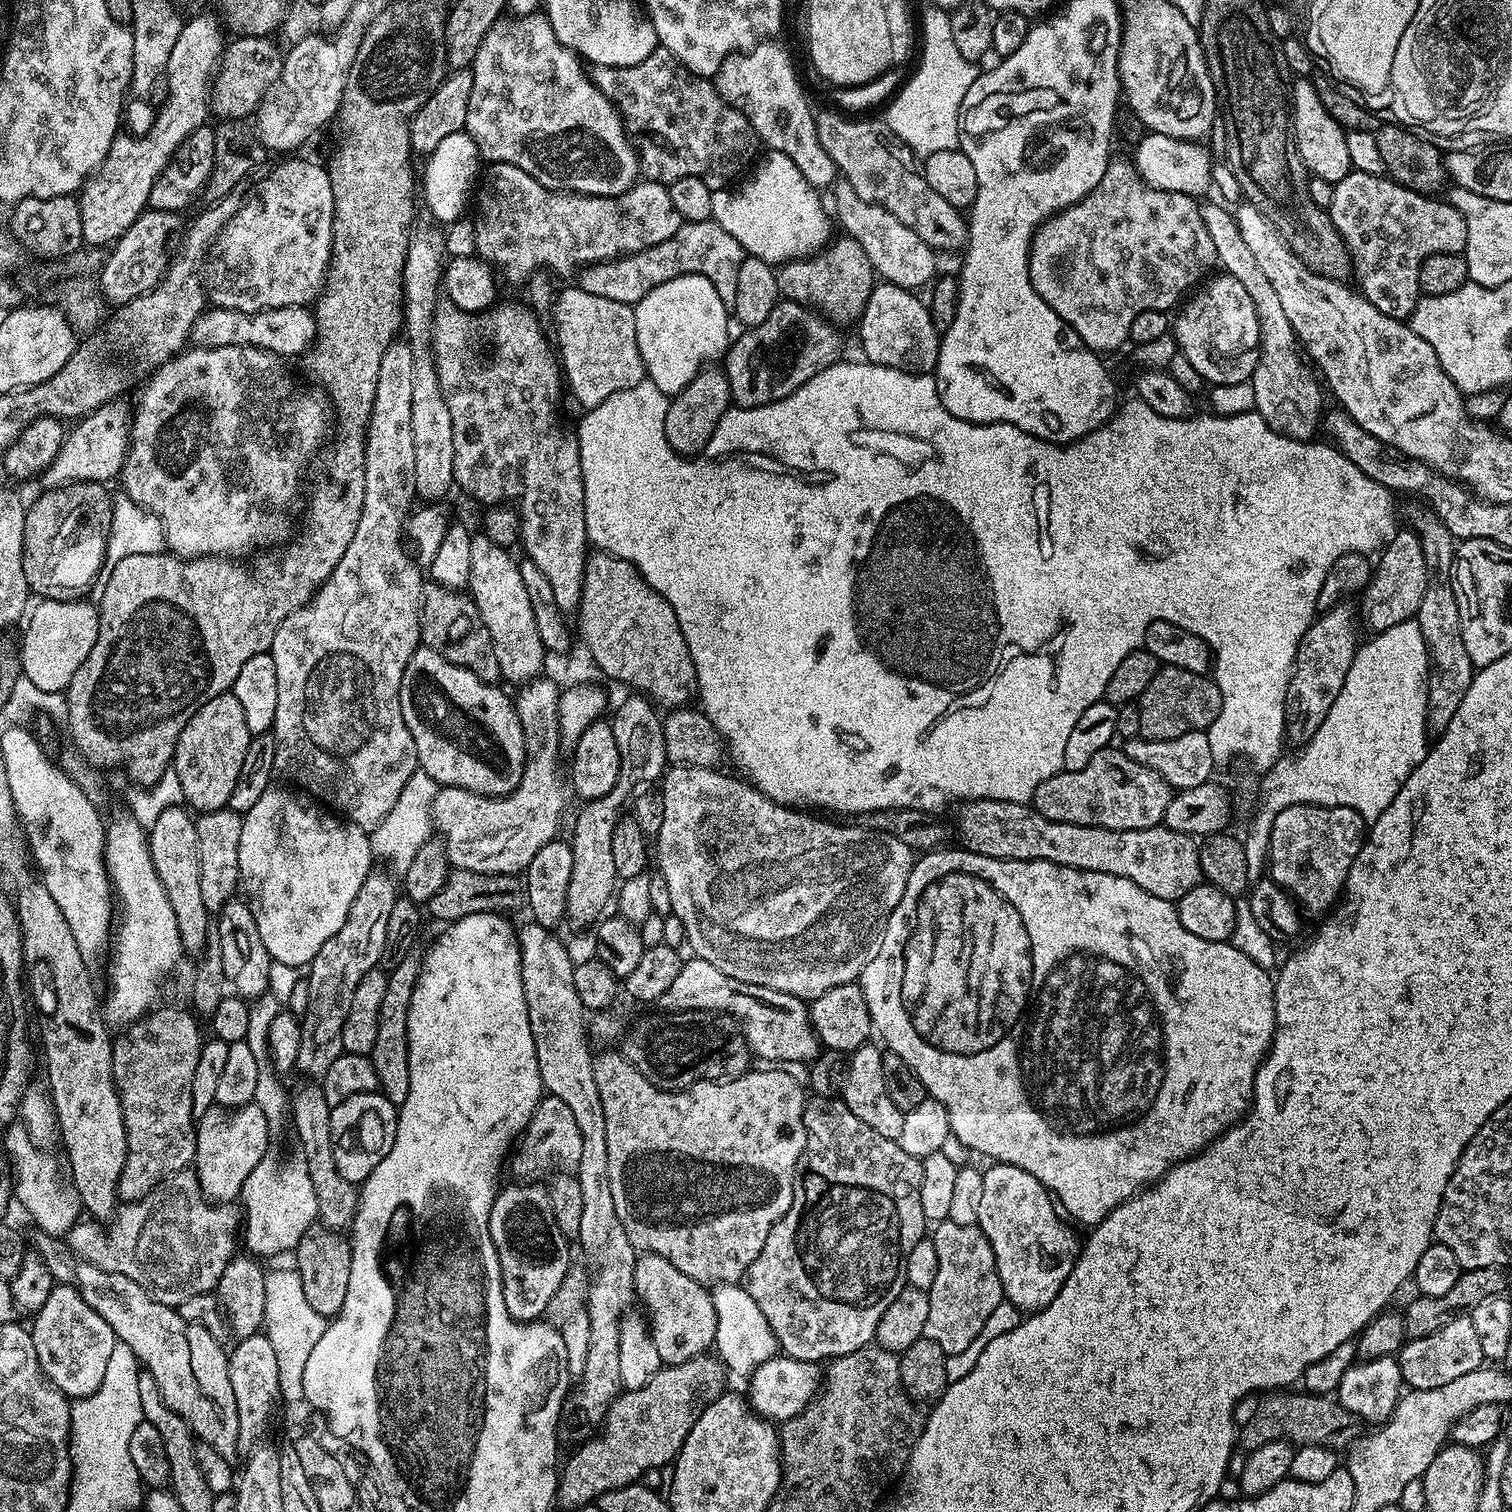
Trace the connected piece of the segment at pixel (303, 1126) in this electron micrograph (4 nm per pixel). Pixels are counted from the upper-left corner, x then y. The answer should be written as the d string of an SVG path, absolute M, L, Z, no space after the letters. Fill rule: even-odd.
M314 1082L304 1085L290 1096L290 1120L296 1126L296 1136L300 1139L302 1163L308 1168L310 1180L313 1182L314 1193L317 1194L317 1210L319 1223L326 1228L344 1230L351 1225L356 1216L358 1199L357 1185L342 1178L335 1168L334 1152L331 1136L332 1109L328 1107L323 1087Z

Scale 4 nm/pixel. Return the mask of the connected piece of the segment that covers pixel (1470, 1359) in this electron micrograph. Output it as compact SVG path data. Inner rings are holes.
M1471 1315L1456 1316L1442 1330L1426 1334L1426 1338L1408 1338L1398 1353L1400 1369L1405 1385L1409 1389L1434 1390L1434 1386L1446 1386L1470 1370L1478 1370L1485 1363L1482 1346L1478 1343L1478 1334L1474 1331Z

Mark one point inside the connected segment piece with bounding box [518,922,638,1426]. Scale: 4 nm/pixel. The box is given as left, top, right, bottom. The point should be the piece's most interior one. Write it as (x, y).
(561, 1040)

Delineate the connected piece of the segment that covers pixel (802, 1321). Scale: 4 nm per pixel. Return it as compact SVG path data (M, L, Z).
M813 1095L805 1099L804 1102L804 1125L806 1126L806 1146L800 1156L800 1161L796 1167L796 1185L794 1186L794 1198L790 1210L777 1224L772 1225L770 1234L766 1238L766 1246L754 1258L754 1262L748 1267L746 1277L746 1287L750 1298L758 1302L758 1310L766 1318L770 1330L774 1334L779 1351L783 1355L795 1360L814 1360L817 1362L827 1362L837 1356L845 1356L859 1348L867 1348L875 1341L878 1322L882 1322L882 1314L886 1314L886 1306L902 1294L908 1279L906 1278L906 1257L910 1250L914 1250L914 1245L919 1240L925 1239L926 1221L922 1214L922 1166L921 1157L914 1154L906 1154L902 1150L899 1140L882 1138L882 1134L870 1130L862 1118L857 1118L855 1114L850 1114L850 1110L844 1104L843 1099L835 1096L820 1097Z

